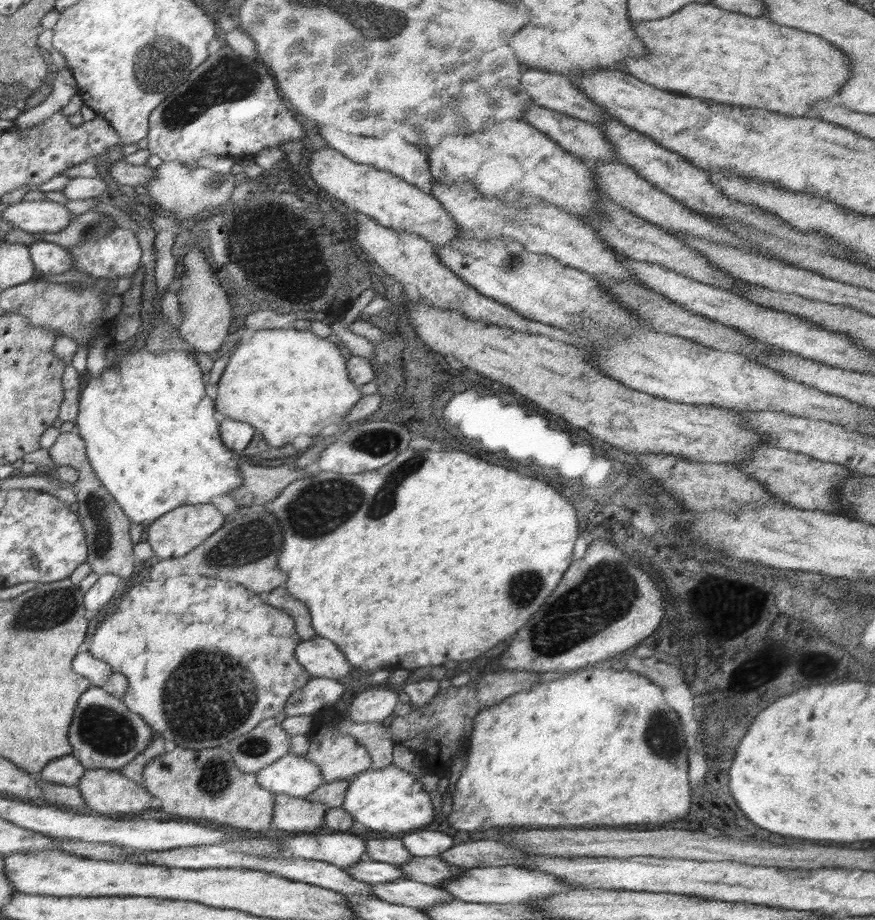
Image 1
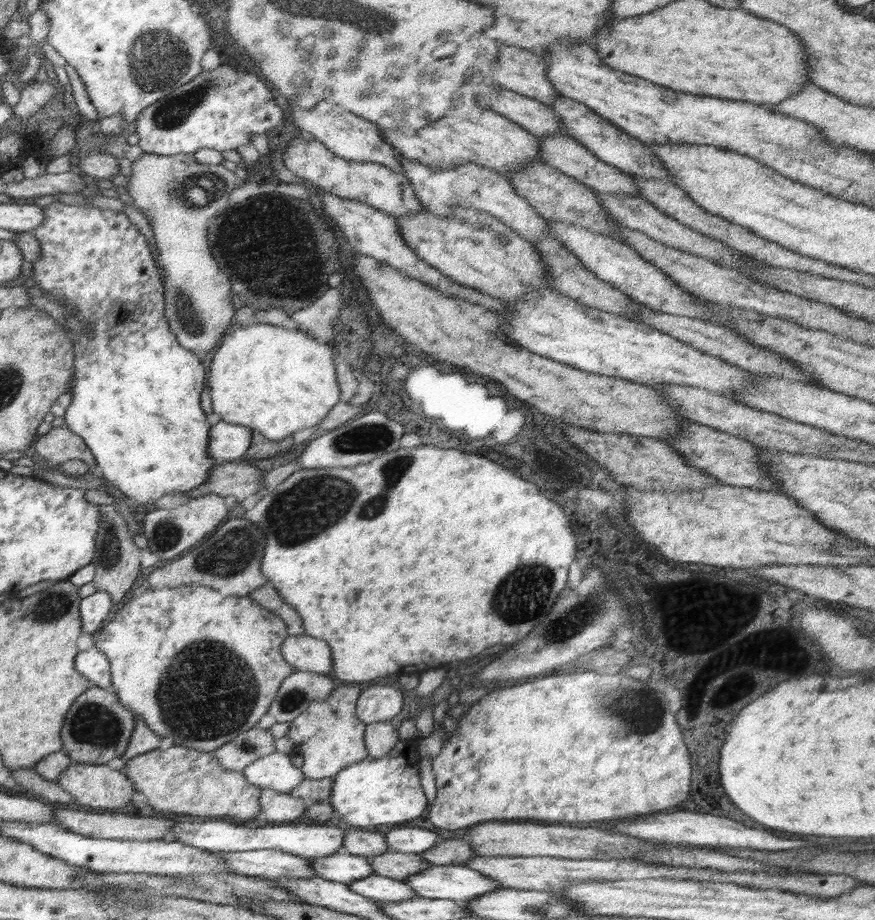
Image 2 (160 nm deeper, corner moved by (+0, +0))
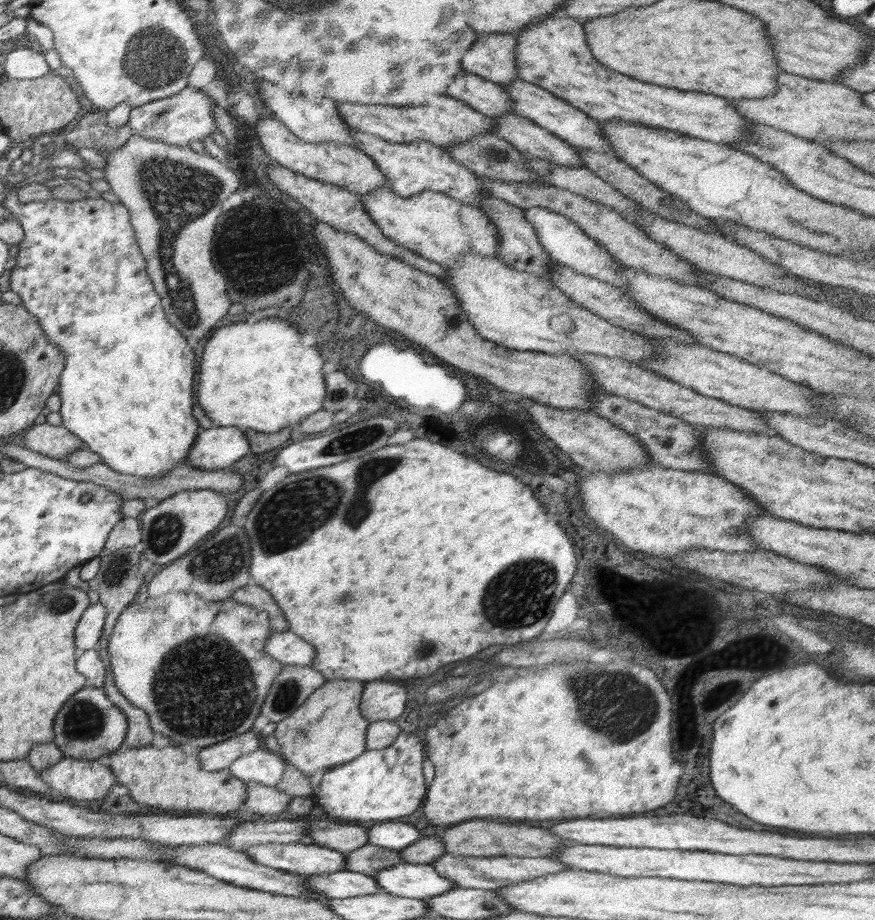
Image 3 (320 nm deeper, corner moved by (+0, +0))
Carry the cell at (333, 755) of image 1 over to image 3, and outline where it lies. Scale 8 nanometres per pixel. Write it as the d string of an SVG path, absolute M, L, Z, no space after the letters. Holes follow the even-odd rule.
M336 679L326 681L319 686L287 720L276 723L273 736L278 739L278 751L290 765L300 770L301 773L313 775L316 770L330 770L333 766L351 762L359 758L366 751L365 739L369 720L362 718L359 704L365 683L356 679Z

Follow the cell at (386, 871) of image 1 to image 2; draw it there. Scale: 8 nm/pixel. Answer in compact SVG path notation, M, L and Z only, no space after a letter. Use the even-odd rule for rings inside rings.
M334 851L328 856L306 857L314 875L347 885L353 880L374 876L370 858Z

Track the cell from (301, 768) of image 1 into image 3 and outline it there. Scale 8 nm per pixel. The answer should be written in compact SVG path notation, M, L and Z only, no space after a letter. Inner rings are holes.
M262 747L254 752L240 756L231 766L228 766L236 778L245 782L258 782L268 787L278 787L284 772L284 760L280 760L276 753L268 752Z

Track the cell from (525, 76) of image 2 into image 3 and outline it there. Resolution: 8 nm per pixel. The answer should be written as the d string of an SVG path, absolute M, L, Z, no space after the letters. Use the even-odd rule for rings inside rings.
M477 33L476 42L468 50L460 49L462 70L483 79L506 84L516 81L516 36L511 33Z

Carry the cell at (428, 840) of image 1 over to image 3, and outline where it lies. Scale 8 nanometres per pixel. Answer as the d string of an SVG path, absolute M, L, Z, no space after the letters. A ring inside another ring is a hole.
M384 821L367 830L367 843L392 850L405 849L419 841L425 833L406 822Z

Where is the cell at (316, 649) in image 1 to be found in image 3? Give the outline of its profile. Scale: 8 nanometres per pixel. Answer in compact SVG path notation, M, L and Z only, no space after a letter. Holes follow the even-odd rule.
M292 631L274 632L266 642L266 653L287 665L306 666L315 660L315 646Z

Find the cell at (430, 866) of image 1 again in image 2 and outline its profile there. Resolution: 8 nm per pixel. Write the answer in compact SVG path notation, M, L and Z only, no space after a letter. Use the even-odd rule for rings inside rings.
M392 849L369 858L374 875L402 881L426 868L432 868L432 863L424 860L421 854L396 852Z

